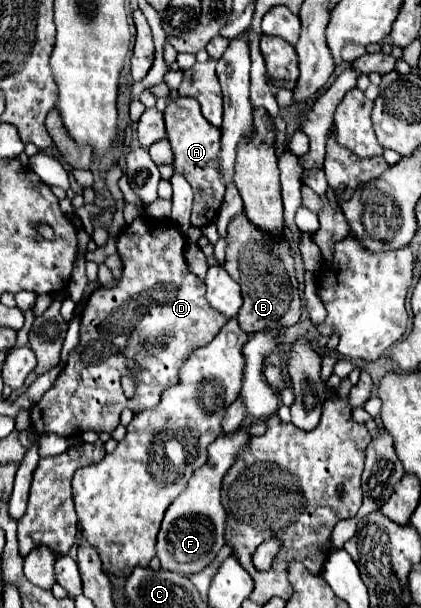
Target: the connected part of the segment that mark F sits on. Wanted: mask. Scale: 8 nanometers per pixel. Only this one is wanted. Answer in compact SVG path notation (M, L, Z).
M241 424L233 436L221 434L209 446L207 462L193 472L187 490L181 492L167 508L157 536L157 558L161 560L163 570L191 576L201 572L217 558L221 546L225 544L225 528L227 528L227 514L221 504L221 480L227 474L227 470L235 464L237 454L245 450L247 442L249 442L247 424Z

